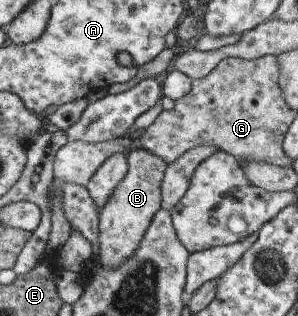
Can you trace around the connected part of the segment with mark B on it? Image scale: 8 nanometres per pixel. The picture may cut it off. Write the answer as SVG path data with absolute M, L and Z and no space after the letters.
M143 148L130 151L126 158L126 165L125 176L115 185L109 198L98 212L98 259L104 267L112 269L133 254L153 215L160 209L159 187L166 169L166 162L162 158L148 153Z

